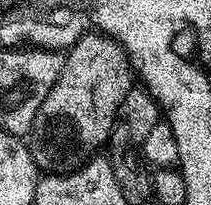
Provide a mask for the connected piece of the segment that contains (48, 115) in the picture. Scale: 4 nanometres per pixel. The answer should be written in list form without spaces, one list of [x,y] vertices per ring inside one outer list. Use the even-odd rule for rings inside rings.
[[[100,32],[84,34],[64,55],[59,80],[47,92],[47,100],[33,121],[27,145],[38,167],[45,172],[61,172],[96,155],[97,149],[108,143],[123,100],[134,88],[133,65],[117,39]]]

